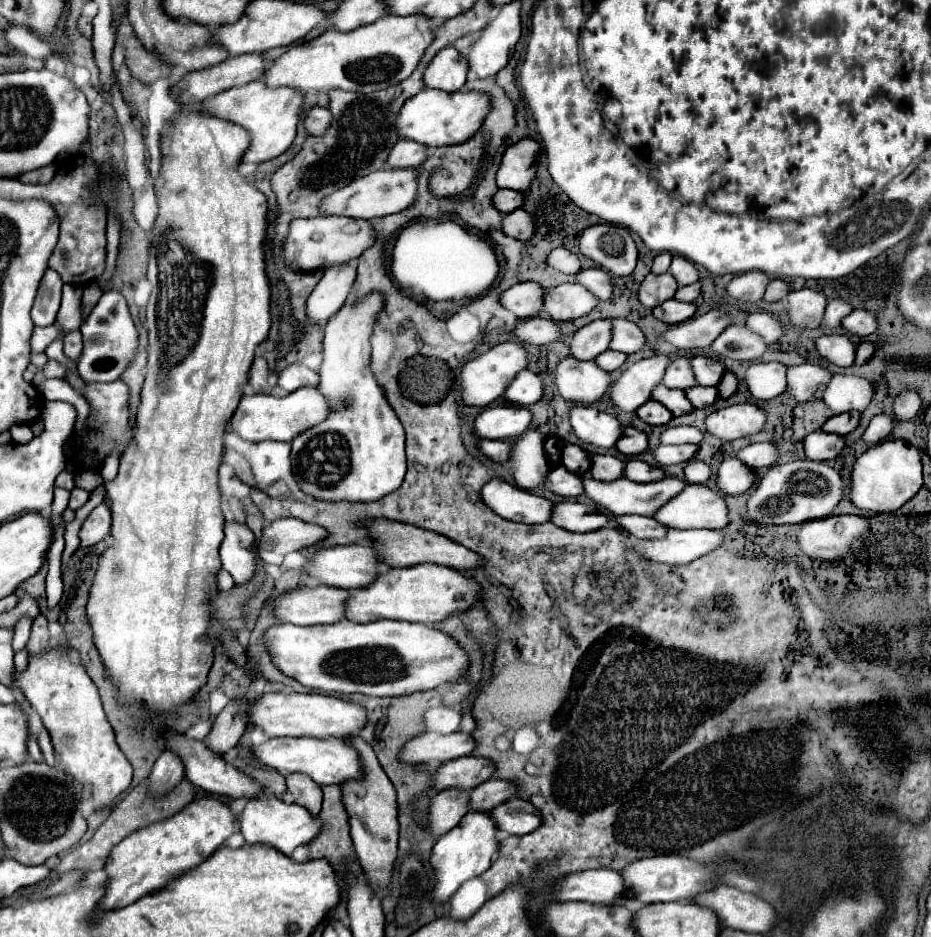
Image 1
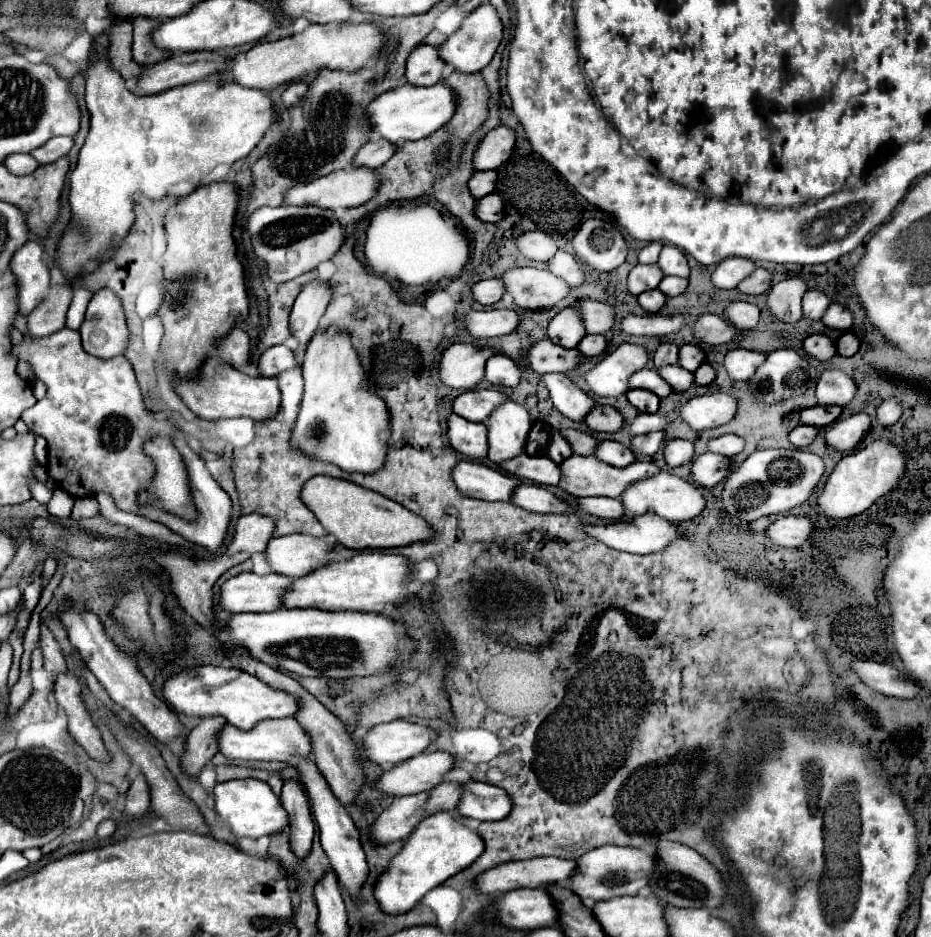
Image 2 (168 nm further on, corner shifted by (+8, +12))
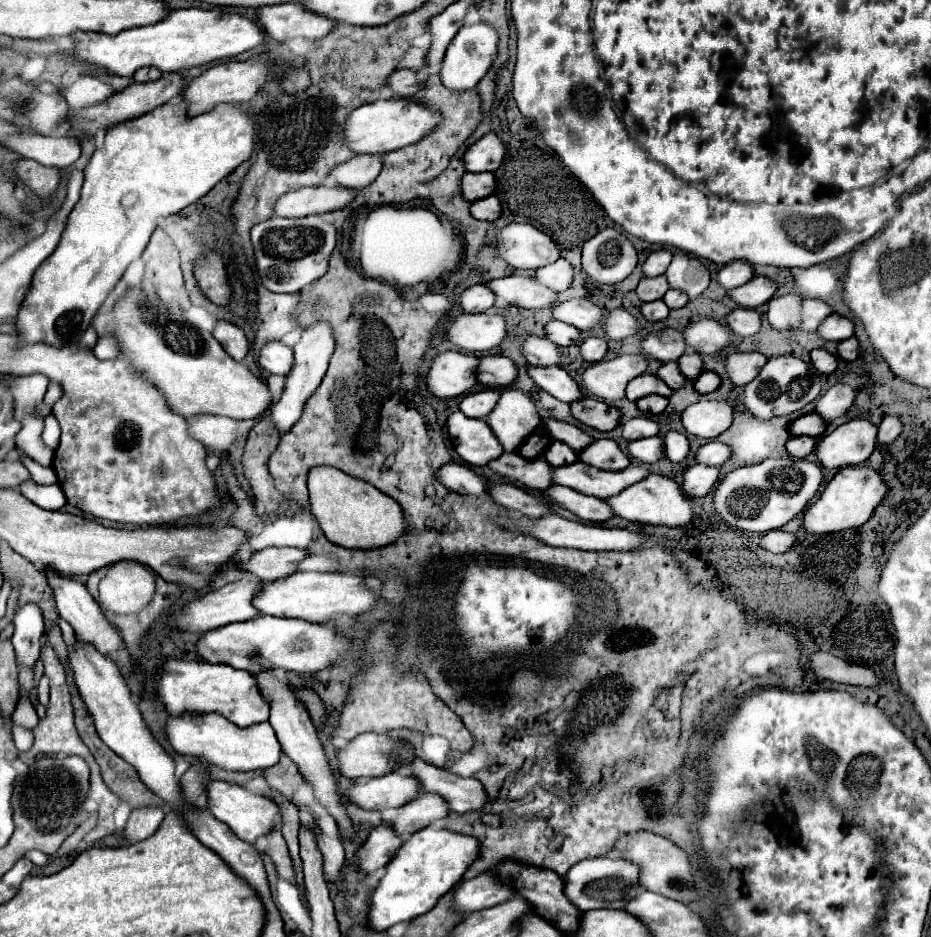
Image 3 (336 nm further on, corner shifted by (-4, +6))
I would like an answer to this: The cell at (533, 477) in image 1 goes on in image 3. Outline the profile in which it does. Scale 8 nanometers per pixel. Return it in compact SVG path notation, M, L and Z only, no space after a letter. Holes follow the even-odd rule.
M502 389L496 407L488 415L488 425L504 445L504 451L516 451L538 423L534 403L520 389Z

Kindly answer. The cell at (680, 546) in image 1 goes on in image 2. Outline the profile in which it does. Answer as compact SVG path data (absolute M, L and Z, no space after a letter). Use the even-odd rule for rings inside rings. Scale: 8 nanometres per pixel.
M654 513L638 515L632 521L618 521L606 527L588 525L586 533L590 533L594 539L602 541L604 545L616 551L638 553L638 555L660 553L674 539L682 537L676 523L666 521Z

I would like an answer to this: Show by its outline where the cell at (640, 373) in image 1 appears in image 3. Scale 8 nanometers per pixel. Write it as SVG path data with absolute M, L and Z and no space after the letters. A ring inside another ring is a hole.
M620 355L610 361L598 361L582 373L584 387L598 399L614 401L624 397L630 379L646 373L644 355Z

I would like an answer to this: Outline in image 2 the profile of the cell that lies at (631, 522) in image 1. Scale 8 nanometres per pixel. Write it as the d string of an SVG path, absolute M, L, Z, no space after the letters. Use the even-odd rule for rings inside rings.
M584 497L578 499L578 505L602 519L622 519L626 515L624 505L618 499L610 499L610 497Z

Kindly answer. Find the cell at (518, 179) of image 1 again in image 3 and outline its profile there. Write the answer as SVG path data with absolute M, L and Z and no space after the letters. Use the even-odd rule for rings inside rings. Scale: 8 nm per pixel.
M486 133L482 139L472 143L464 153L464 167L470 173L484 173L498 169L504 161L504 145L494 133Z

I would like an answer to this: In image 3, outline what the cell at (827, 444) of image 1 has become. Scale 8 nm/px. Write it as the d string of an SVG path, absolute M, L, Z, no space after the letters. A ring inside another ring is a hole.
M790 437L786 443L786 451L798 459L808 457L812 449L814 449L814 439L808 439L808 437Z

